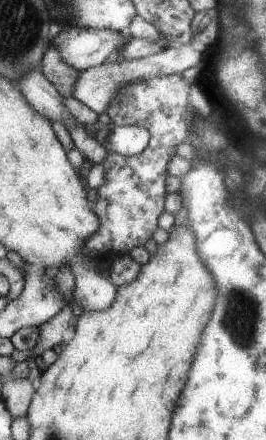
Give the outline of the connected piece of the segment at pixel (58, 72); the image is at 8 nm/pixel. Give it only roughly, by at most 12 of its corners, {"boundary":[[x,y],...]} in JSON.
{"boundary":[[52,44],[38,66],[62,97],[71,96],[80,71],[66,65]]}

